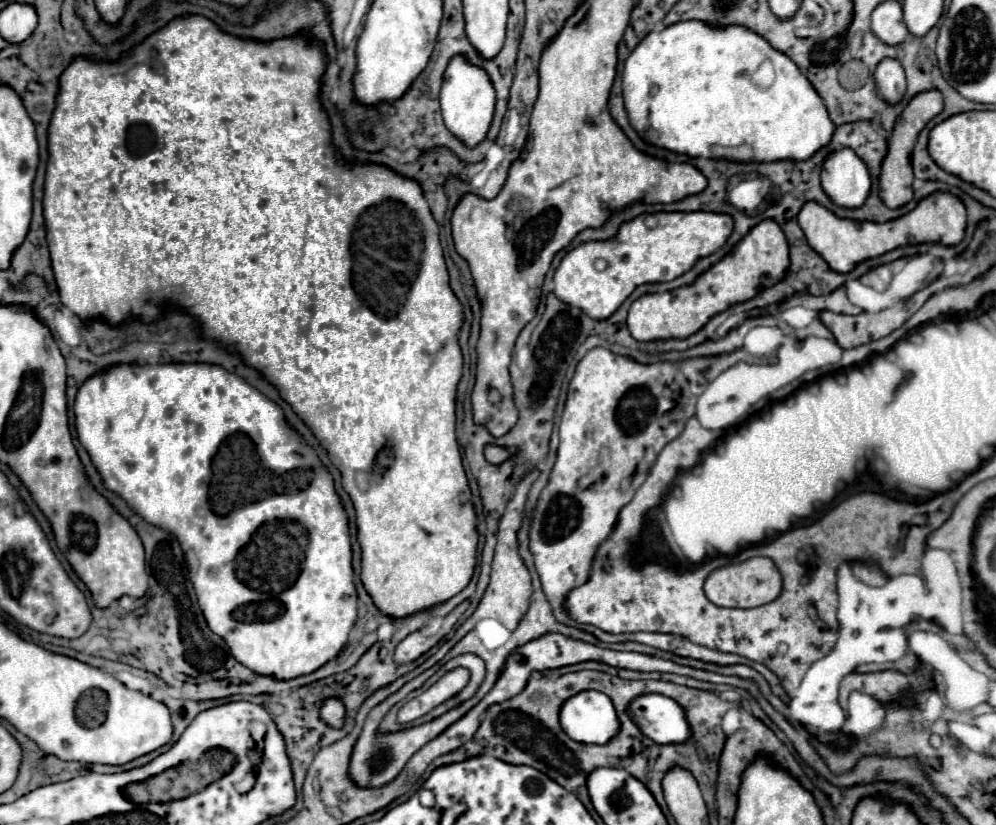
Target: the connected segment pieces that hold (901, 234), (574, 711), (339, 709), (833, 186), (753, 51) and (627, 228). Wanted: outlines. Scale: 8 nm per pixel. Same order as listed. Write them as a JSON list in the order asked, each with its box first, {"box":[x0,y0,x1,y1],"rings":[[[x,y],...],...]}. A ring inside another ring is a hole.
[{"box":[797,191,965,271],"rings":[[[935,191],[927,197],[923,197],[913,211],[907,215],[885,221],[885,223],[875,223],[875,221],[851,221],[851,219],[841,219],[833,215],[829,209],[821,207],[819,203],[805,203],[797,215],[797,221],[801,229],[805,231],[805,237],[809,245],[833,267],[833,271],[851,271],[859,261],[879,257],[895,247],[903,245],[917,245],[925,241],[939,241],[943,245],[957,245],[963,235],[965,235],[965,205],[961,199],[949,191]]]},{"box":[559,691,617,743],"rings":[[[581,691],[569,697],[559,711],[563,731],[579,743],[607,743],[617,733],[617,713],[601,691]]]},{"box":[319,697,345,729],"rings":[[[329,697],[319,707],[320,718],[333,729],[341,729],[345,725],[345,705],[339,697]]]},{"box":[821,147,871,207],"rings":[[[843,147],[829,153],[823,161],[821,185],[833,203],[841,207],[859,207],[869,195],[871,177],[865,163],[861,163],[849,147]]]},{"box":[623,21,835,161],"rings":[[[681,21],[681,23],[673,23],[661,31],[651,31],[635,49],[633,53],[627,57],[625,61],[625,69],[623,69],[623,99],[625,99],[625,109],[629,115],[629,121],[633,123],[633,129],[649,143],[657,145],[657,147],[665,147],[669,151],[677,151],[677,153],[685,153],[689,157],[717,157],[717,153],[721,149],[731,151],[733,161],[777,161],[777,159],[809,159],[809,155],[813,155],[819,147],[827,145],[831,141],[831,135],[835,131],[833,121],[829,119],[827,111],[825,111],[825,103],[823,99],[817,95],[815,87],[809,83],[809,79],[805,79],[805,75],[801,73],[801,69],[789,59],[785,57],[781,51],[773,49],[765,37],[757,35],[755,31],[749,31],[745,25],[727,25],[727,27],[713,27],[707,21]],[[763,61],[771,61],[773,69],[775,69],[775,83],[767,89],[759,87],[755,81],[751,81],[751,75],[761,67]],[[737,147],[747,147],[751,151],[735,151]]]},{"box":[553,213,733,319],"rings":[[[653,213],[621,223],[615,237],[587,241],[571,249],[555,271],[553,293],[573,307],[581,307],[593,319],[607,319],[633,293],[637,285],[671,281],[689,271],[699,257],[717,251],[733,231],[727,213]]]}]

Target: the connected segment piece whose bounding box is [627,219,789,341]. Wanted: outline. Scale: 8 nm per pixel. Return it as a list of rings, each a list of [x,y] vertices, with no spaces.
[[[763,219],[719,263],[711,265],[691,285],[683,285],[665,293],[645,293],[635,299],[629,309],[627,327],[637,341],[671,337],[685,339],[685,335],[693,335],[693,331],[699,331],[713,315],[725,311],[733,303],[747,301],[759,291],[777,283],[777,279],[785,275],[787,267],[789,245],[785,233],[773,219]]]

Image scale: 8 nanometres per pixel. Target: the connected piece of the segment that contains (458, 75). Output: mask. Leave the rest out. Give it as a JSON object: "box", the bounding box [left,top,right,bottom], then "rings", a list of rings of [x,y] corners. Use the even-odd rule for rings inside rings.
{"box":[441,55,495,147],"rings":[[[455,55],[447,65],[441,89],[441,111],[447,129],[461,141],[465,141],[469,147],[475,147],[487,135],[487,129],[493,119],[493,109],[495,109],[495,87],[487,71],[479,65],[469,63],[465,55]]]}

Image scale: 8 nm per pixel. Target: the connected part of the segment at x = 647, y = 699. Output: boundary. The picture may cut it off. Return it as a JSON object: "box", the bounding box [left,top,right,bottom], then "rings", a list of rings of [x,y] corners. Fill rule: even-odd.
{"box":[627,695,689,745],"rings":[[[665,695],[635,697],[627,707],[627,715],[639,725],[645,737],[659,745],[683,743],[689,737],[683,707]]]}

